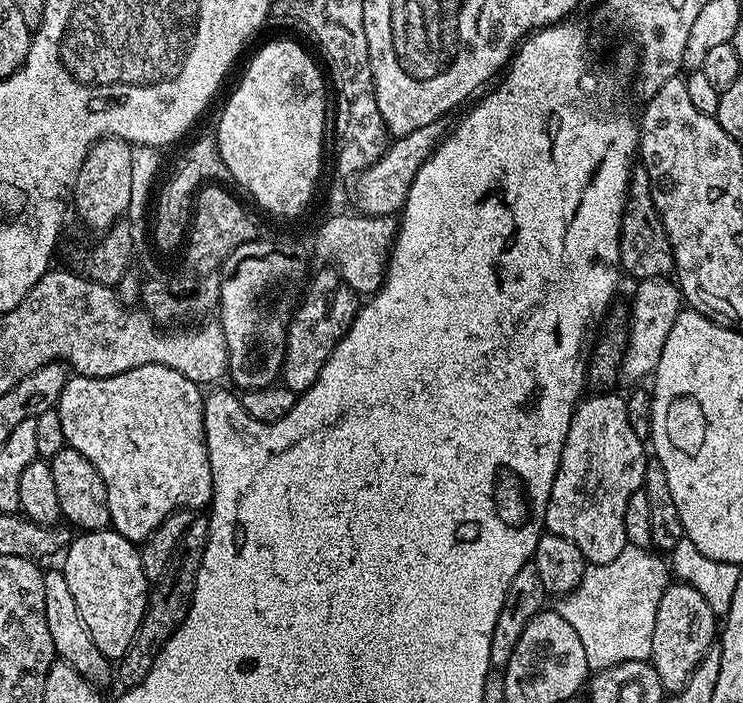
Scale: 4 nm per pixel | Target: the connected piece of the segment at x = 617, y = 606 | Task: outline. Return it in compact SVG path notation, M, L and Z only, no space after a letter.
M628 544L622 554L614 558L614 562L585 567L579 586L559 601L560 616L566 618L566 622L574 626L574 634L582 638L589 669L615 668L631 660L647 661L651 657L654 614L658 614L658 602L670 583L669 565L665 561L663 564L659 558L661 559L655 551Z

